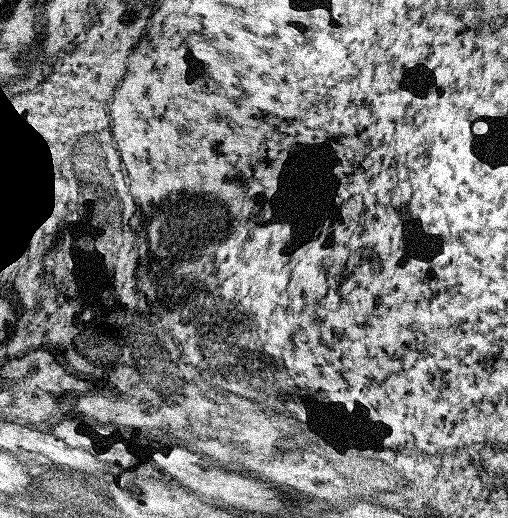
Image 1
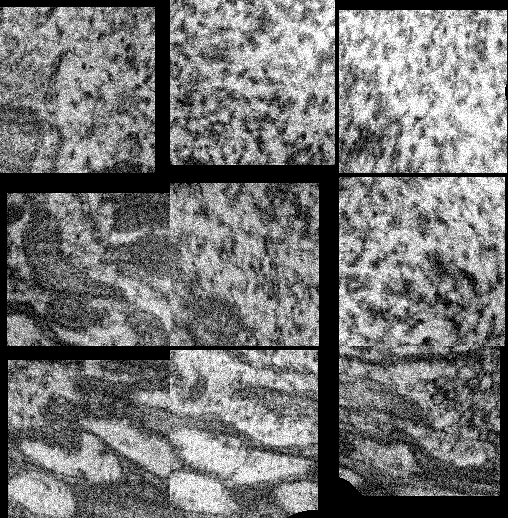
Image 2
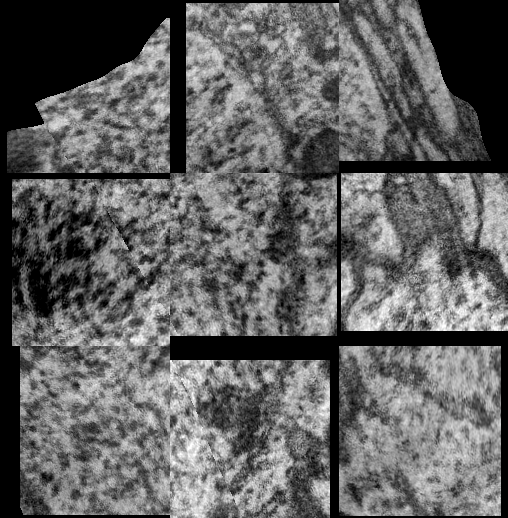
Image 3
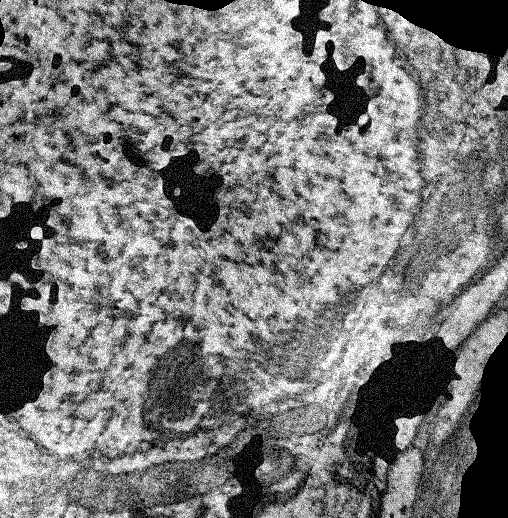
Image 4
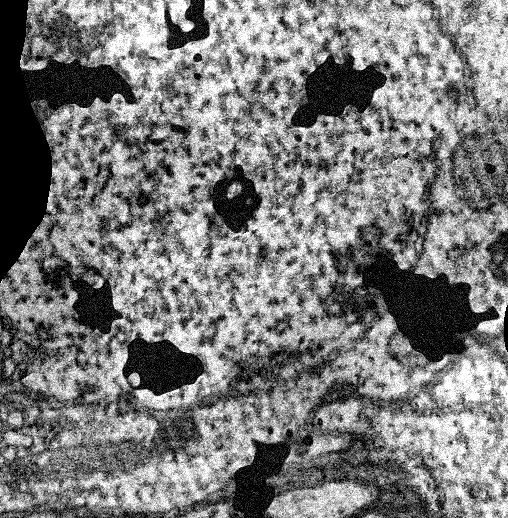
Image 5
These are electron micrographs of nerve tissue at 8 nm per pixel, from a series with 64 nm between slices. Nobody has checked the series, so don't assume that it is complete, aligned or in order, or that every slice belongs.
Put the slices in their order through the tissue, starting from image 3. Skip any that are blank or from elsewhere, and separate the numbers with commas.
3, 5, 2, 4, 1

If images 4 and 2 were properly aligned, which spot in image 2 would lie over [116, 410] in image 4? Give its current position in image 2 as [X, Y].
[93, 145]

